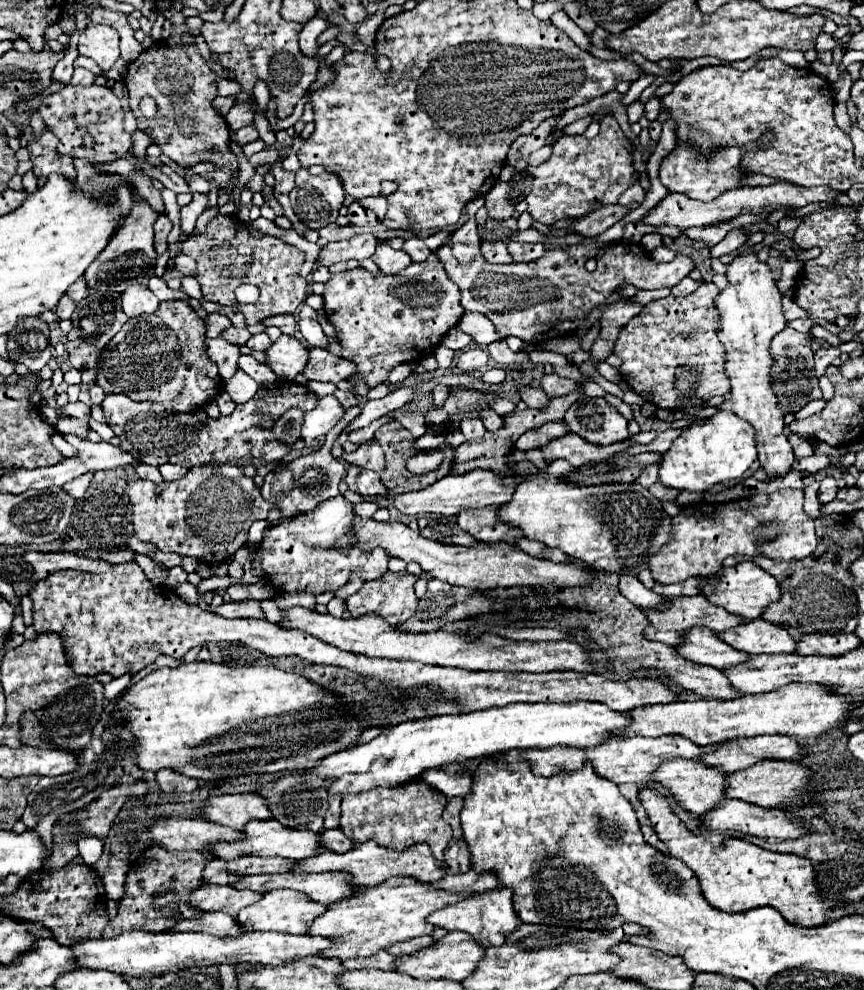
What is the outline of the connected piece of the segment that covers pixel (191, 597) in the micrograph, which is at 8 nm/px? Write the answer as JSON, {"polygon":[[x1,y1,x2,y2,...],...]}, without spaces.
{"polygon":[[184,582,176,590,175,594,181,598,184,602,189,604,197,604,198,602,198,592,197,587,189,582]]}

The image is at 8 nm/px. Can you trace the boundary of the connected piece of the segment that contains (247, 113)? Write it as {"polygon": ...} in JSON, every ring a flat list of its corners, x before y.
{"polygon":[[237,104,229,110,225,120,227,120,231,132,237,132,237,130,253,124,253,110,249,108,249,104]]}

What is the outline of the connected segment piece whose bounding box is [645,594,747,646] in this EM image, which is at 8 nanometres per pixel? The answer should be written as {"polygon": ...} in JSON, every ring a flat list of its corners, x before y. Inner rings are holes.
{"polygon":[[703,594,691,596,691,598,689,596,671,598,671,608,667,608,667,610,647,610,645,616,649,618,649,626,645,628,645,636,649,640,659,640,659,642,669,644,669,646,679,646,683,642,683,634,687,630,691,630,693,626,707,626,713,632,725,632,725,630,747,624,747,620,739,618,737,614,731,614,731,612,711,604]]}

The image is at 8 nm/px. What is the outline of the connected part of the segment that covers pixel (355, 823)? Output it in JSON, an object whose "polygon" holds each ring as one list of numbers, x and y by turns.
{"polygon":[[415,778,395,788,371,788,359,794,343,796,341,804,341,830,353,842,375,840,379,846,393,850,405,850,415,842,429,842,435,858,443,860,443,850,451,840,451,826,441,818,447,804,447,796,439,794,427,782]]}

